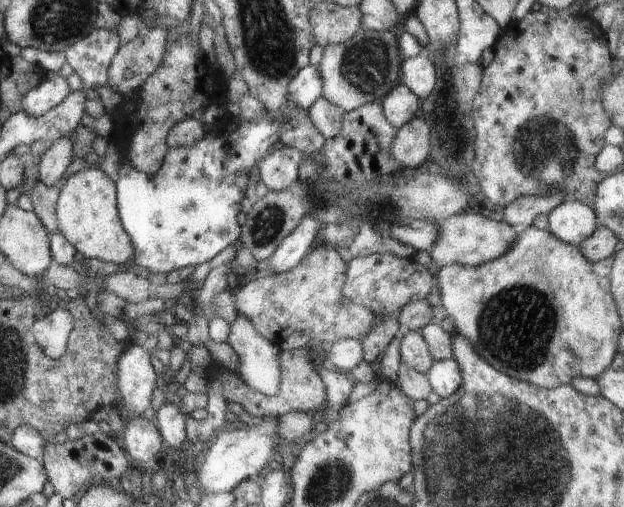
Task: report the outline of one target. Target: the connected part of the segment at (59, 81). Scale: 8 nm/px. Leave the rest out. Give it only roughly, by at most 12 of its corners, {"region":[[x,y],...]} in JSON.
{"region":[[61,74],[24,94],[25,114],[40,117],[71,92]]}

